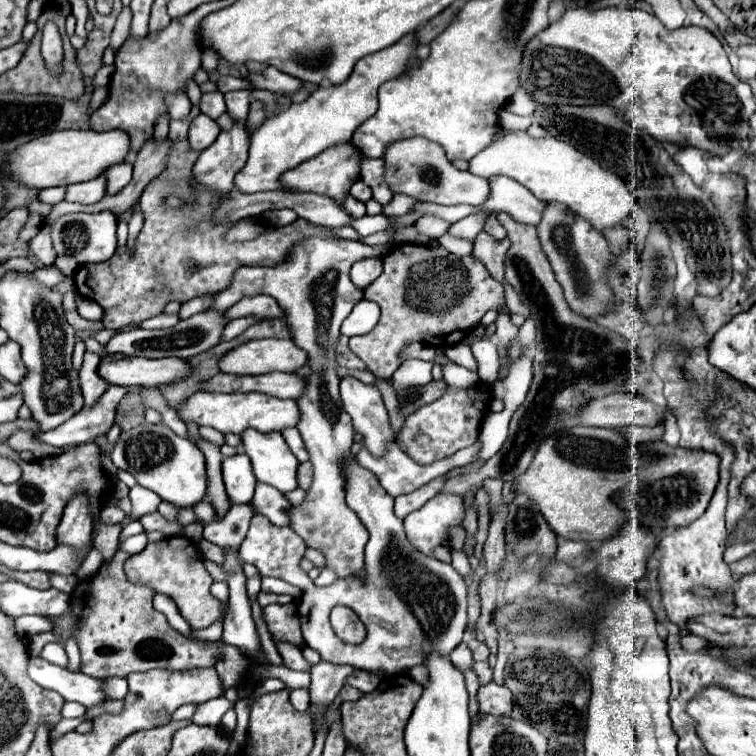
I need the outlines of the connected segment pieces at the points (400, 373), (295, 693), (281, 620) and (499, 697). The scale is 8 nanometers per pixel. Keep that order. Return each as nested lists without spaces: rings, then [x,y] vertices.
[[[407,360],[403,366],[397,368],[397,372],[391,376],[391,382],[395,390],[405,386],[423,386],[431,380],[431,368],[434,361]]]
[[[291,690],[291,704],[295,710],[305,712],[309,708],[309,690]]]
[[[271,604],[263,608],[267,628],[277,642],[287,642],[287,644],[301,644],[301,628],[297,620],[297,608],[293,604],[281,606],[281,604]]]
[[[493,680],[489,684],[479,686],[477,700],[479,700],[479,712],[485,712],[485,714],[509,716],[511,708],[513,708],[511,690],[507,686],[495,684]]]

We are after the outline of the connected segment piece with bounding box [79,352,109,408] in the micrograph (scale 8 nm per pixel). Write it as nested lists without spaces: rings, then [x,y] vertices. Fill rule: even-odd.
[[[87,352],[85,360],[83,360],[83,368],[79,370],[79,382],[81,382],[81,392],[83,392],[83,398],[85,398],[85,408],[95,406],[99,396],[103,396],[103,392],[109,386],[99,376],[97,368],[99,368],[99,356]]]

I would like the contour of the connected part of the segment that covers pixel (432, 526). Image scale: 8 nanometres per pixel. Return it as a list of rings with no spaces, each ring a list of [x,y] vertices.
[[[438,494],[407,515],[403,526],[411,546],[425,556],[433,556],[433,550],[449,538],[449,530],[453,526],[461,526],[463,518],[463,498],[453,494]]]

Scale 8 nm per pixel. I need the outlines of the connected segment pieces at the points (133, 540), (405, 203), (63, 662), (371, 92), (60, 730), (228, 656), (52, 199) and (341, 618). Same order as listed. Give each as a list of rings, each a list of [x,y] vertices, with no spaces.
[[[137,534],[137,536],[129,536],[119,544],[119,550],[127,552],[129,556],[143,552],[147,546],[147,534]]]
[[[395,194],[393,200],[383,208],[383,214],[385,216],[403,216],[405,212],[411,210],[411,206],[415,204],[415,198],[409,198],[409,196],[403,196],[403,194]]]
[[[59,642],[45,644],[45,648],[43,648],[43,652],[39,656],[49,660],[49,662],[55,662],[59,666],[67,666],[67,654],[65,654],[65,650],[63,650],[63,646]]]
[[[405,36],[399,44],[385,48],[383,52],[365,56],[355,64],[355,72],[337,86],[319,86],[301,104],[291,104],[281,114],[269,118],[257,132],[251,134],[247,164],[235,176],[235,188],[241,192],[279,190],[281,172],[295,168],[297,164],[313,158],[315,154],[331,148],[339,142],[351,140],[355,128],[377,112],[377,90],[383,82],[401,76],[407,70],[407,62],[415,50],[415,36]]]
[[[86,715],[75,719],[62,719],[51,731],[50,738],[54,739],[67,732],[75,730],[79,724],[83,721],[88,721]]]
[[[225,644],[221,648],[221,660],[215,666],[221,682],[223,682],[223,690],[231,688],[231,686],[239,686],[245,670],[247,670],[247,660],[239,654],[237,648]]]
[[[57,186],[57,188],[45,188],[41,190],[39,198],[41,202],[49,202],[49,204],[59,204],[63,198],[65,198],[65,186]]]
[[[335,606],[331,612],[331,626],[335,630],[335,634],[349,644],[359,644],[365,640],[365,626],[359,620],[359,616],[347,608],[347,606]]]

